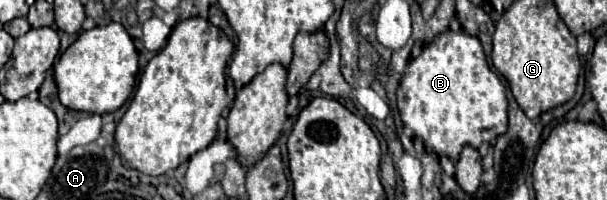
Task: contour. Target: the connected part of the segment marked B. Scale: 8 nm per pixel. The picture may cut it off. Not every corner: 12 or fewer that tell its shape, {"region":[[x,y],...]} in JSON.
{"region":[[445,31],[407,65],[397,109],[425,149],[507,131],[477,37]]}

